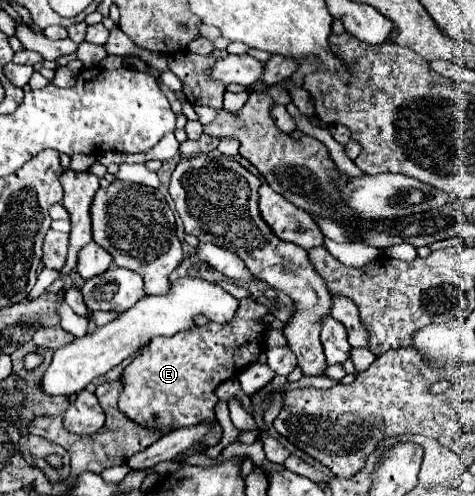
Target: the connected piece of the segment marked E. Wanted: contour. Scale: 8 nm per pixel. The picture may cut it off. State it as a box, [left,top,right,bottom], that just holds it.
[120,299,268,427]

